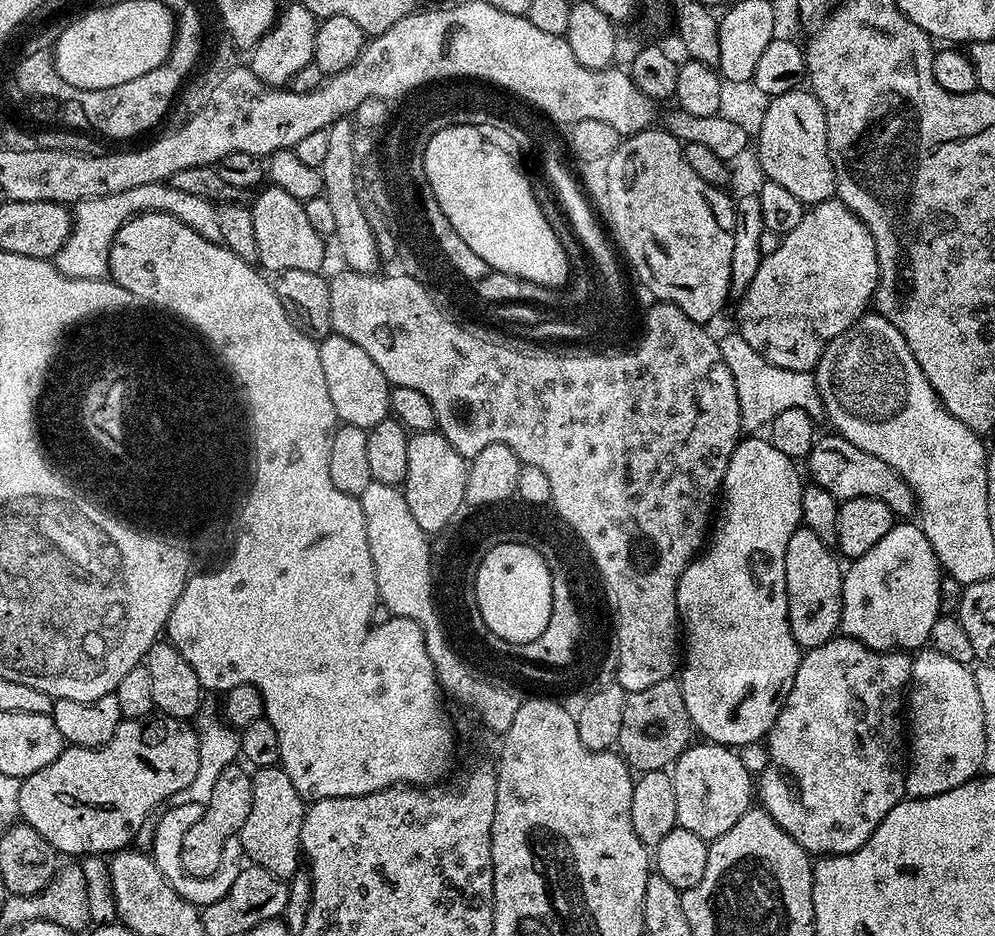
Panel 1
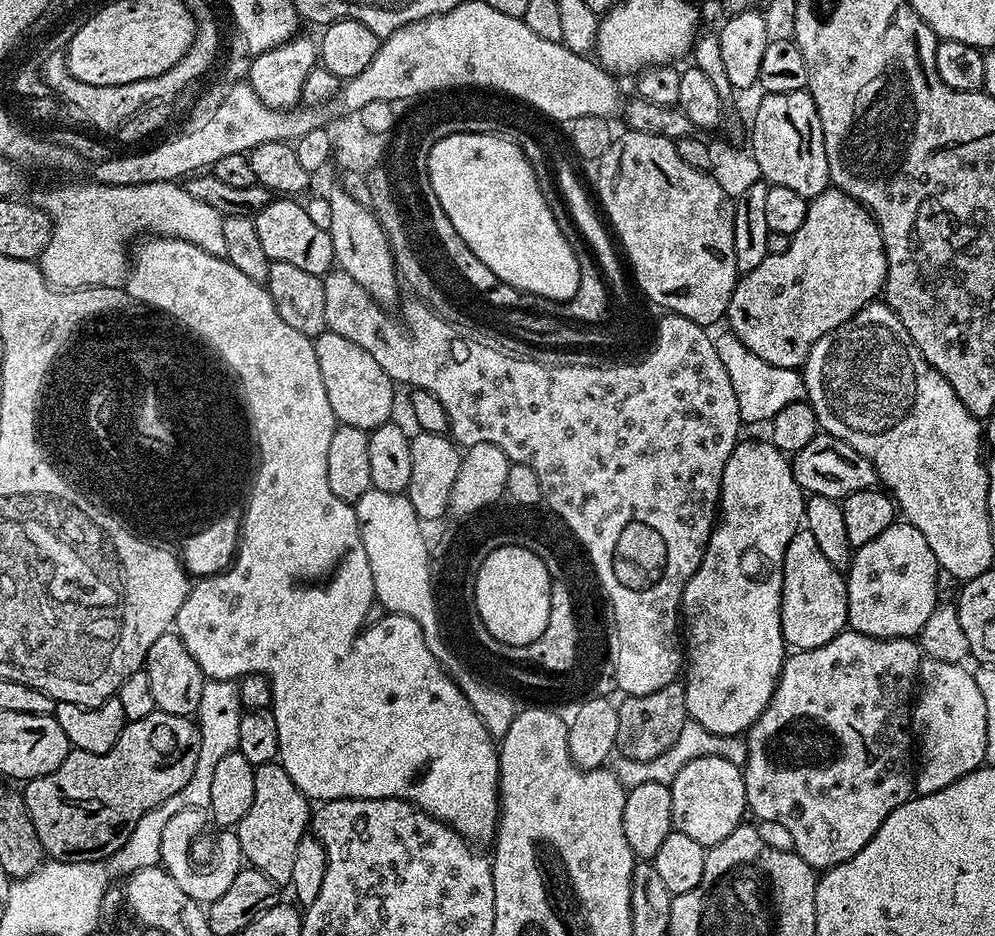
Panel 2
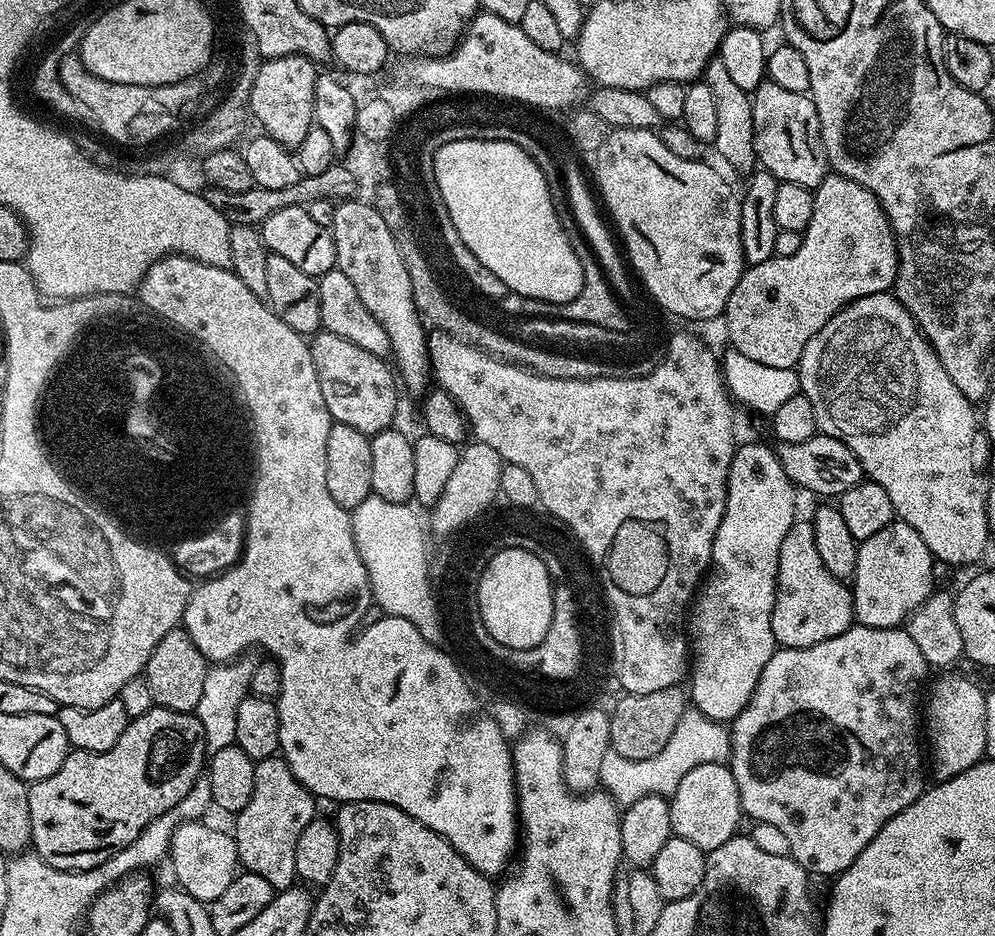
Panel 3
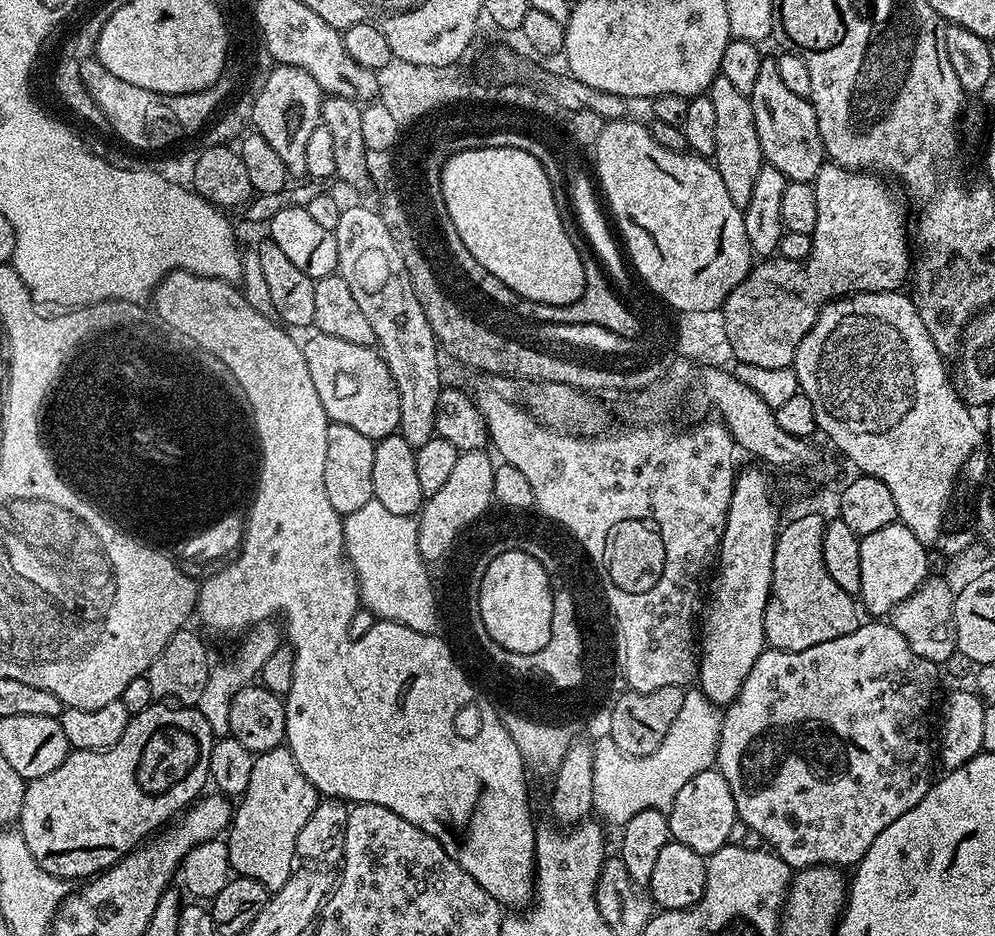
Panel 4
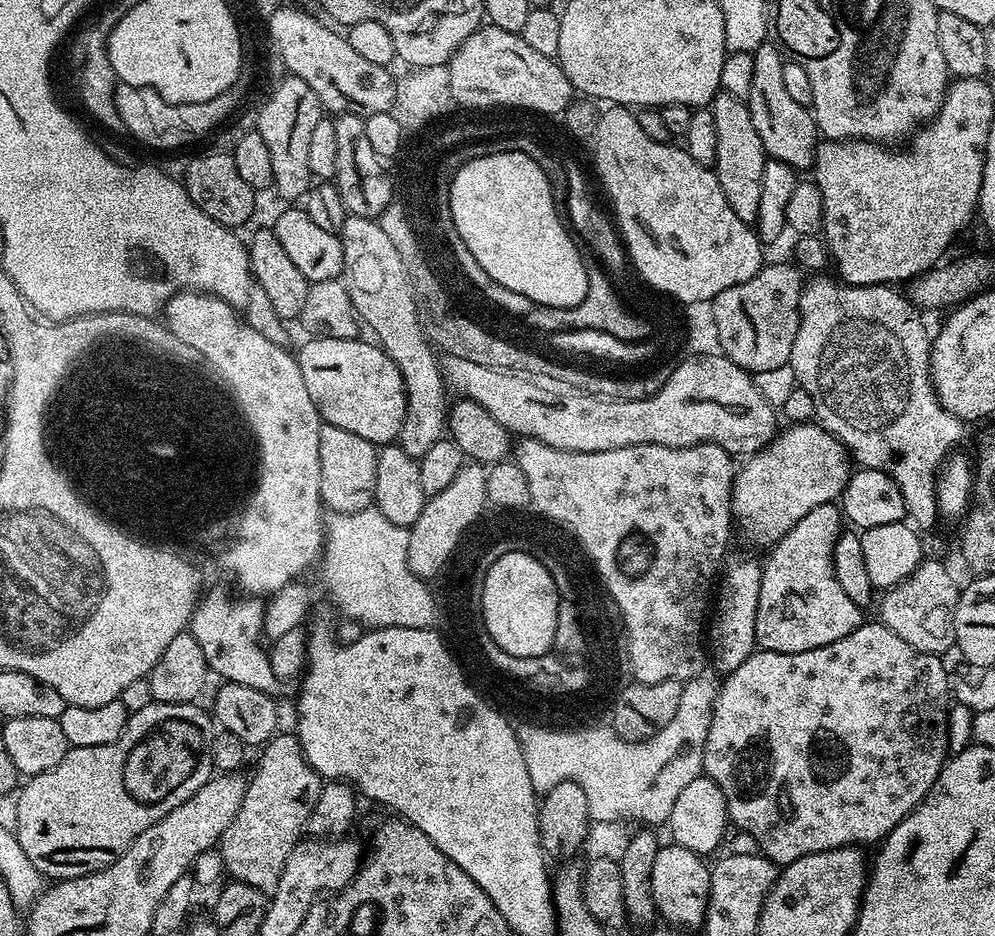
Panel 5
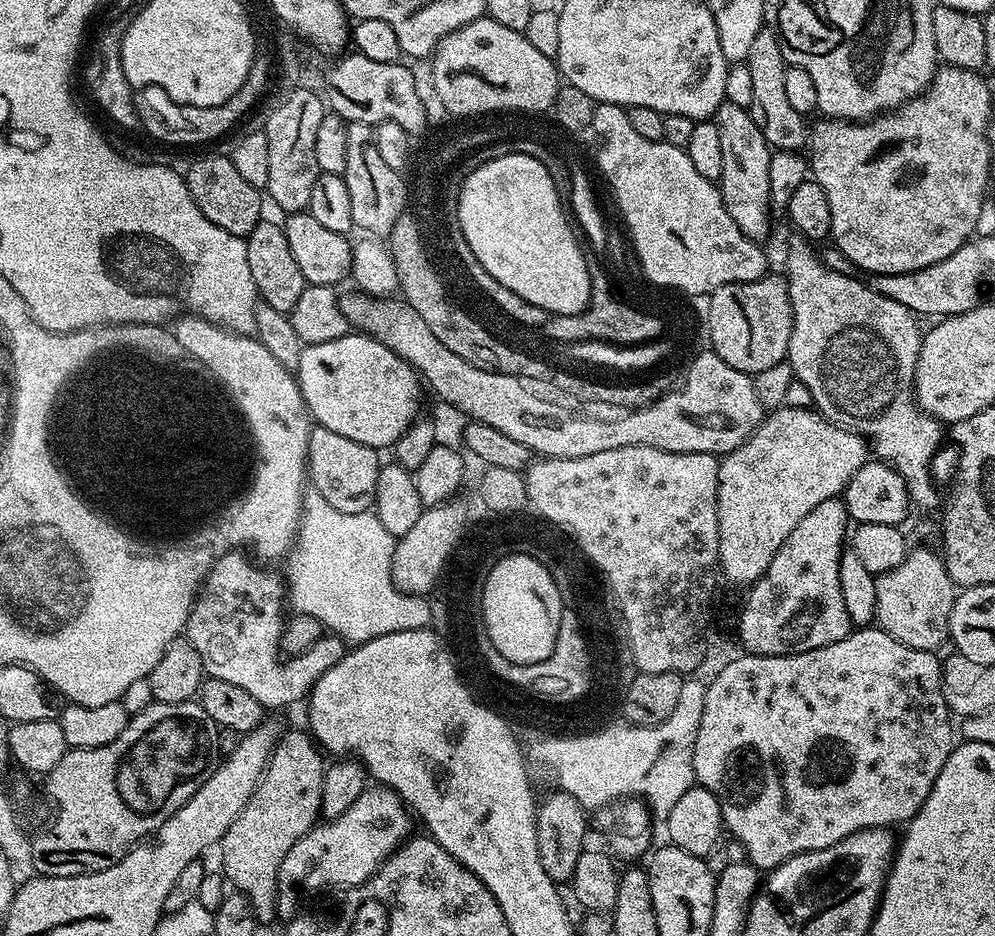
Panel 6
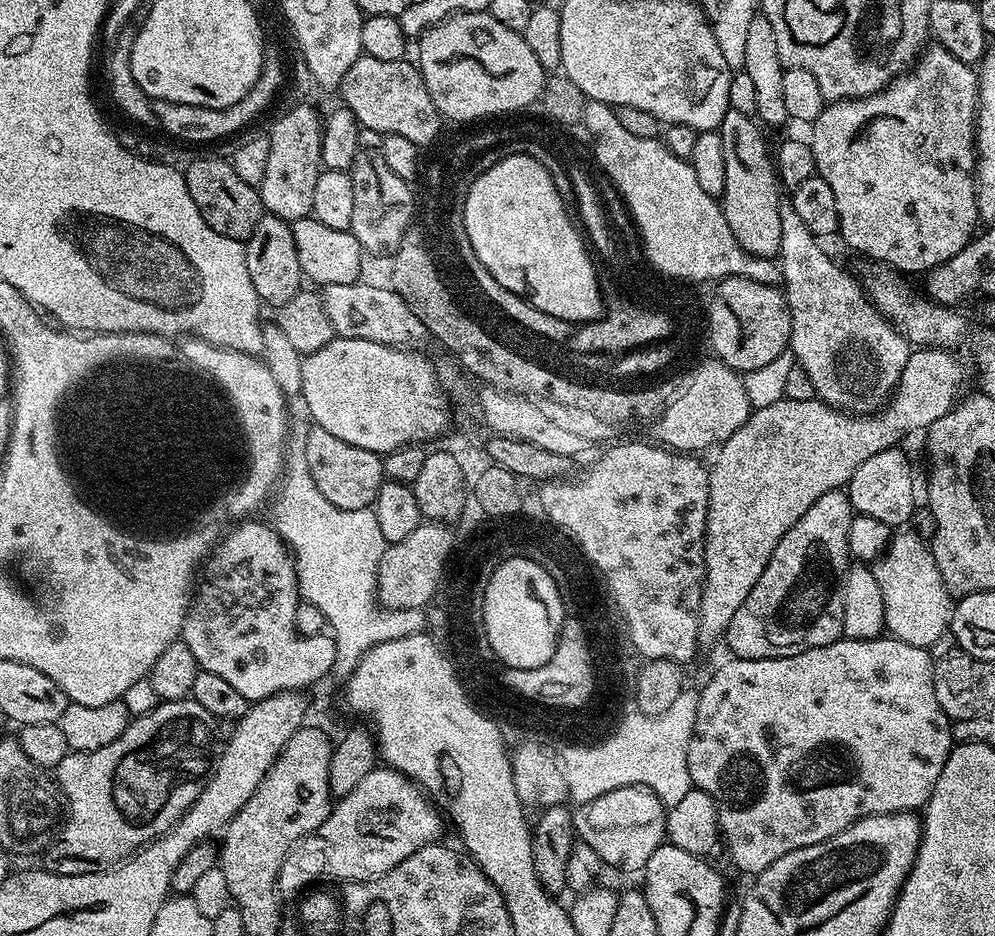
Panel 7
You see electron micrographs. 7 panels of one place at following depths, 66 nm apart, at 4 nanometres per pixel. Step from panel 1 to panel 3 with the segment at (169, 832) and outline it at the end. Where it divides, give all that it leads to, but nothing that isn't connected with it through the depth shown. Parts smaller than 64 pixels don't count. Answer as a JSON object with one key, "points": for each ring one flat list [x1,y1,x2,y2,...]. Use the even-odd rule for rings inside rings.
{"points":[[192,820,177,826,172,836,170,861,172,860,172,872,176,875,175,883,194,899,211,902,217,900,238,875,238,861,235,835,228,833,227,836,206,823]]}

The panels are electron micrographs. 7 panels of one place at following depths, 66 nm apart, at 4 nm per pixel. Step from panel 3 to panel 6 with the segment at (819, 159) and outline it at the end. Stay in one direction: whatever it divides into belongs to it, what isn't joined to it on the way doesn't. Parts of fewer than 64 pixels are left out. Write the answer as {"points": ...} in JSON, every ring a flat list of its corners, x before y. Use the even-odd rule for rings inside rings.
{"points":[[765,26,758,30,758,36,750,45,750,54,747,58,747,66,750,70,752,89,754,90,754,102,751,106,751,114,758,130,762,130,762,138,772,145,773,149,782,152,795,152,805,147,810,136,809,125,805,117,790,106,786,98,786,70,789,64,782,58,782,50,778,46,778,38,772,33,772,29]]}

